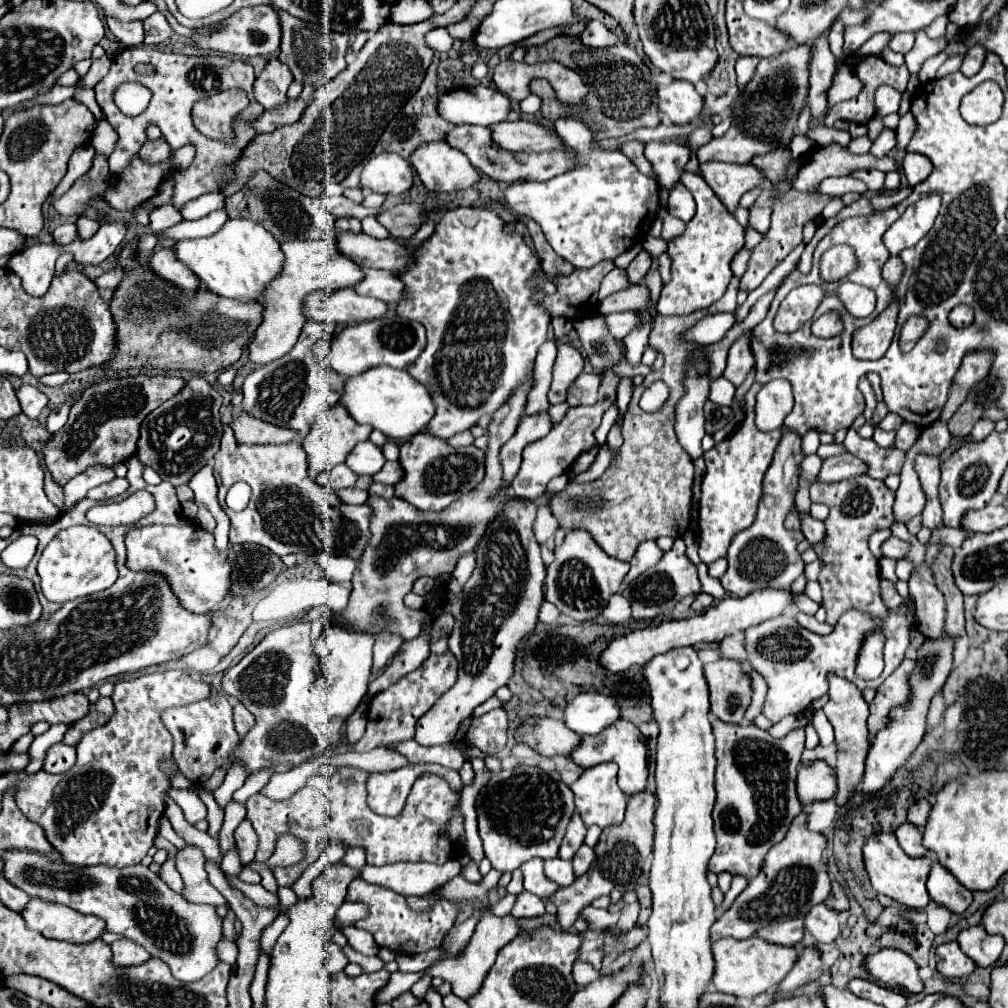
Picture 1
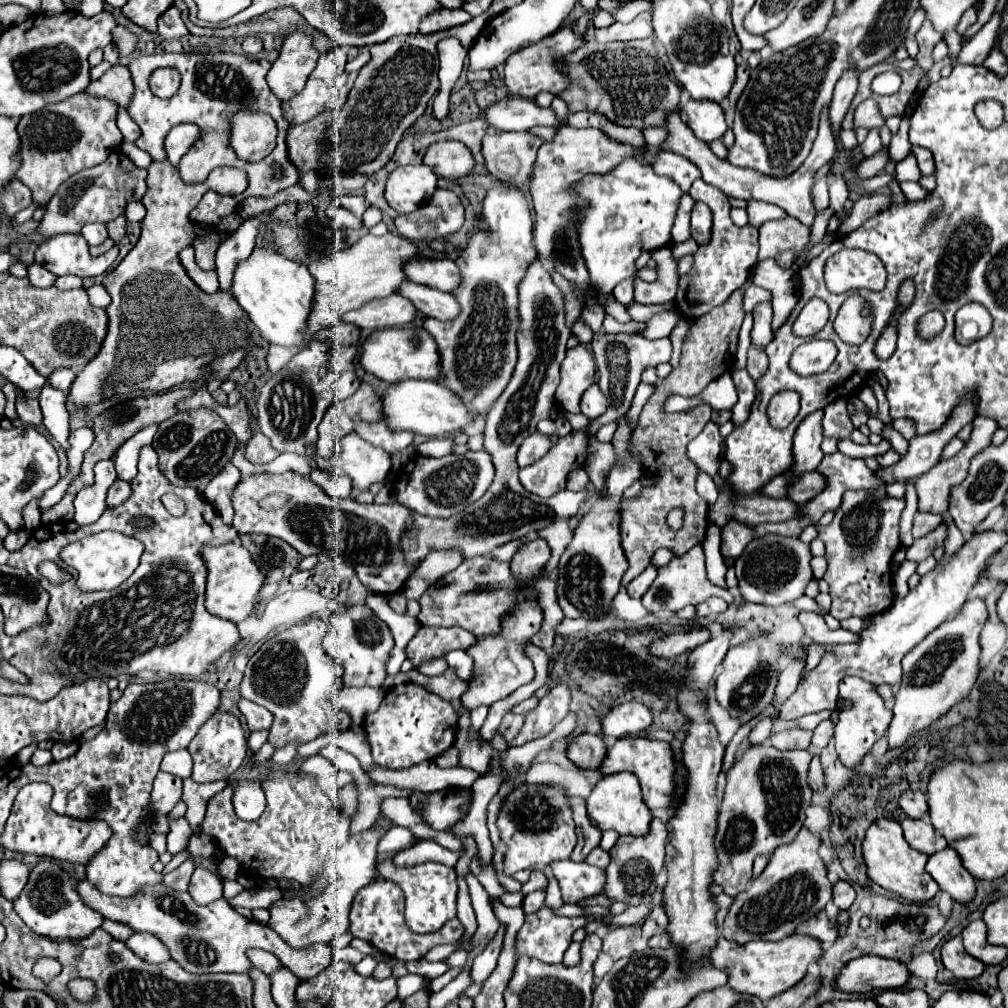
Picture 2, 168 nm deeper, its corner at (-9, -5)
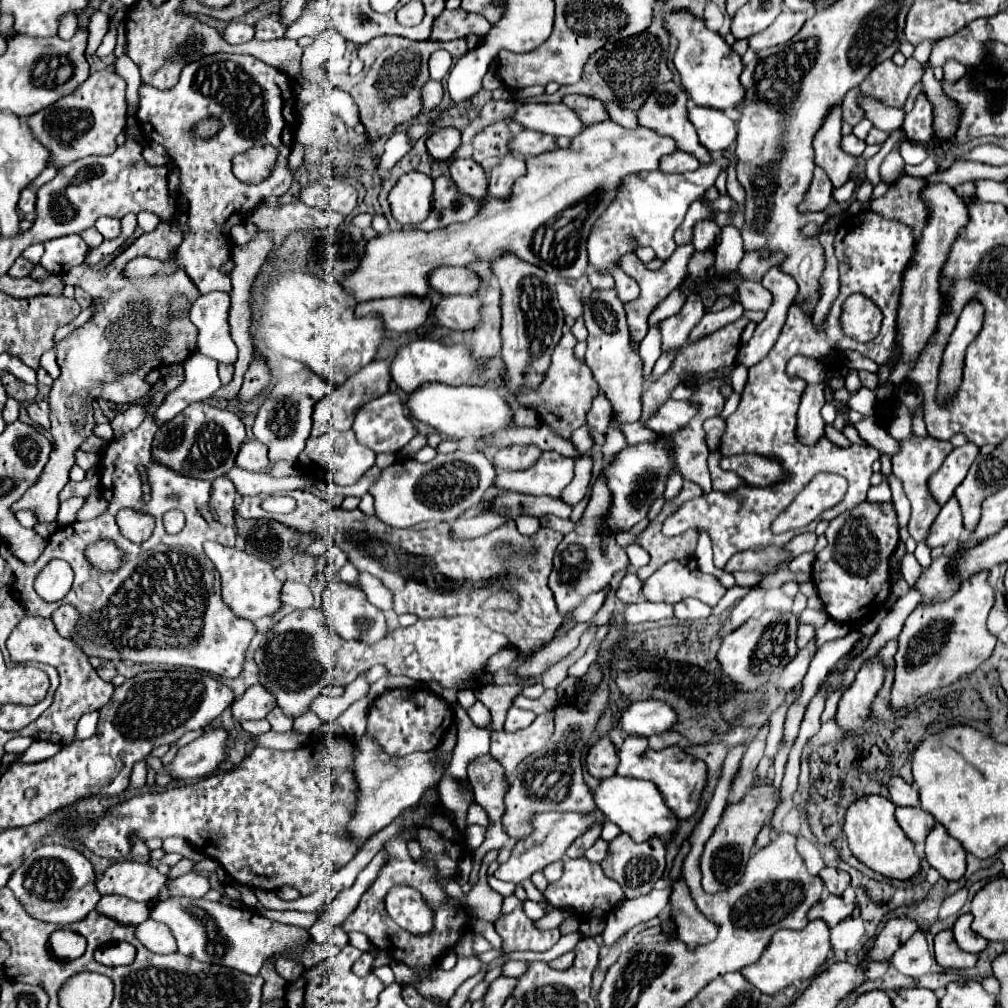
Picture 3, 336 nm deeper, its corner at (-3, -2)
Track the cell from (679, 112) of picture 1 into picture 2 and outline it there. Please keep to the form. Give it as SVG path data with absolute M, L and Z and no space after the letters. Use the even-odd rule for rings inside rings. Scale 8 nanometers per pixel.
M689 99L679 107L679 115L683 123L687 123L687 127L695 133L695 137L707 143L721 139L727 129L723 109L719 107L719 103L711 103L707 99Z

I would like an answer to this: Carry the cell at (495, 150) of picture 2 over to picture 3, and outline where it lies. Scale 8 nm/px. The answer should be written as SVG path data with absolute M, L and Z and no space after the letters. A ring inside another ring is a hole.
M525 130L519 136L515 136L509 144L511 152L517 152L519 156L535 156L543 152L551 152L557 148L557 138L533 130Z

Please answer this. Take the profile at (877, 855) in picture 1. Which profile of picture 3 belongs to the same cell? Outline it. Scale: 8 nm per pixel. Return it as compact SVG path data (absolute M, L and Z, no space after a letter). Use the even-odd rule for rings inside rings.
M879 794L861 796L855 800L845 814L843 822L843 834L845 840L853 852L855 858L859 858L863 864L867 864L871 870L887 876L905 880L919 872L919 856L915 854L913 842L905 836L901 826L895 820L895 804Z

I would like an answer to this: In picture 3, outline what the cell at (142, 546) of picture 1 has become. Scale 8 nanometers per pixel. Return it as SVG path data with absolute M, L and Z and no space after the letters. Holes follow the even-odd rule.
M205 542L205 554L221 574L225 604L229 604L229 608L233 608L237 616L247 620L257 620L275 614L283 606L281 604L283 582L273 574L273 566L269 562L263 562L237 548L225 548L217 542Z

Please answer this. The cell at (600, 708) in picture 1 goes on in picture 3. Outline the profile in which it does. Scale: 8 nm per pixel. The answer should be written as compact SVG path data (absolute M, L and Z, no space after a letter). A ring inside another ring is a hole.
M661 700L633 702L621 714L621 726L631 736L659 736L671 732L677 724L675 710Z

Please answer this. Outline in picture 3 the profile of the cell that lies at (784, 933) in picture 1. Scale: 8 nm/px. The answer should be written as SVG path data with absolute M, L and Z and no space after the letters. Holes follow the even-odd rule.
M829 894L825 900L817 902L817 904L809 910L809 920L823 918L823 920L833 928L835 924L839 924L841 920L845 920L847 916L851 916L853 910L855 910L855 904L845 904L841 896Z

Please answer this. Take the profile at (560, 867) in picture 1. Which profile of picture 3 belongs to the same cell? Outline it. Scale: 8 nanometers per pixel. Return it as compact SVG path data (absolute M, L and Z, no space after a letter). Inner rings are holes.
M577 858L577 860L565 860L563 876L557 882L549 884L549 888L545 890L545 898L555 908L571 910L571 912L575 912L579 916L601 918L601 916L607 916L613 908L617 908L625 900L625 894L623 894L621 886L615 880L607 878L601 872L599 864L593 864L587 858Z

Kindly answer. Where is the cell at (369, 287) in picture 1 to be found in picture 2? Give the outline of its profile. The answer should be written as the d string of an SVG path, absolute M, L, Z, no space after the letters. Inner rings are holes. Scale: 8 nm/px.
M403 281L397 289L399 295L409 299L419 313L425 317L437 317L437 319L455 319L459 315L459 303L455 303L455 297L451 293L437 291L427 285L419 285L413 281Z

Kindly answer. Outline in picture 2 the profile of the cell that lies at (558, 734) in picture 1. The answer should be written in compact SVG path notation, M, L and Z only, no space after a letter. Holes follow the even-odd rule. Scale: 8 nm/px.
M581 733L567 743L567 757L581 769L599 769L603 761L603 751L607 751L605 741L599 735Z

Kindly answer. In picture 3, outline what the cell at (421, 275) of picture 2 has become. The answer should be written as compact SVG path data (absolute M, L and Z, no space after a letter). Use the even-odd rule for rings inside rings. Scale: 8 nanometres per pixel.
M439 268L429 276L431 288L443 296L473 296L481 286L481 278L471 268Z

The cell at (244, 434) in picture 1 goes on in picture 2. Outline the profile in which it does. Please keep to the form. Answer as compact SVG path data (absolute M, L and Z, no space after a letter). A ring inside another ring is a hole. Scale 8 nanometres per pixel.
M261 431L255 433L253 439L251 439L251 441L247 443L247 447L245 447L245 459L251 461L251 463L259 463L259 465L271 463L277 455L279 455L279 451L275 451L275 449L271 447L269 439L263 437Z

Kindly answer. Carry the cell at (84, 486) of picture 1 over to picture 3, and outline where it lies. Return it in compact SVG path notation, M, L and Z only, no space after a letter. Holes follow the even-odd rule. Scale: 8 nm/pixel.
M71 498L69 502L61 502L61 508L59 508L59 522L61 524L73 524L75 522L75 516L77 516L77 510L83 506L83 498Z

